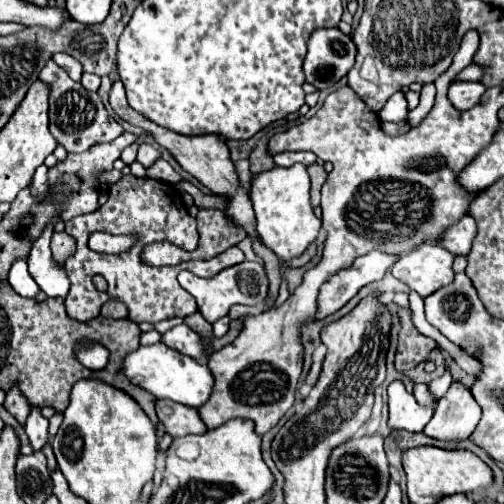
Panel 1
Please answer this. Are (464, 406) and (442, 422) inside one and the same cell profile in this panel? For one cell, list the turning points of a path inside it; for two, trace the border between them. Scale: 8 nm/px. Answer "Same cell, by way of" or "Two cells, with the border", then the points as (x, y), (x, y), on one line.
Same cell, by way of (452, 411)

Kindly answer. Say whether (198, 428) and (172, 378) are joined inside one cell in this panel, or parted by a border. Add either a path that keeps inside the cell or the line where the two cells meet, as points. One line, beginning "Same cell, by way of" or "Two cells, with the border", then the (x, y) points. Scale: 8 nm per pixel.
Two cells, with the border (156, 400), (173, 400), (178, 404), (184, 404), (184, 406), (189, 406), (190, 408), (197, 409)

